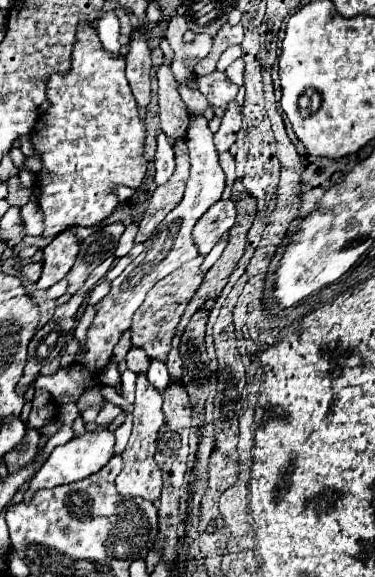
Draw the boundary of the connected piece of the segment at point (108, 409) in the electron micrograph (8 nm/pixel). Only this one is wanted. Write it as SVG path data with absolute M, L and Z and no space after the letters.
M106 403L106 405L100 409L98 417L96 417L96 425L108 427L108 425L116 419L116 415L120 415L120 413L122 413L120 407L116 407L116 405L112 405L112 403Z

